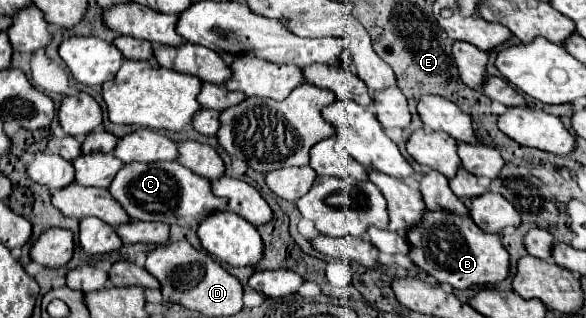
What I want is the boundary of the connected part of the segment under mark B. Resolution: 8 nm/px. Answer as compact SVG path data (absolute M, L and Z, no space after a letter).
M427 210L423 222L407 232L407 242L411 246L409 258L423 272L459 290L469 286L495 286L503 282L511 270L509 254L499 236L479 230L469 216Z

